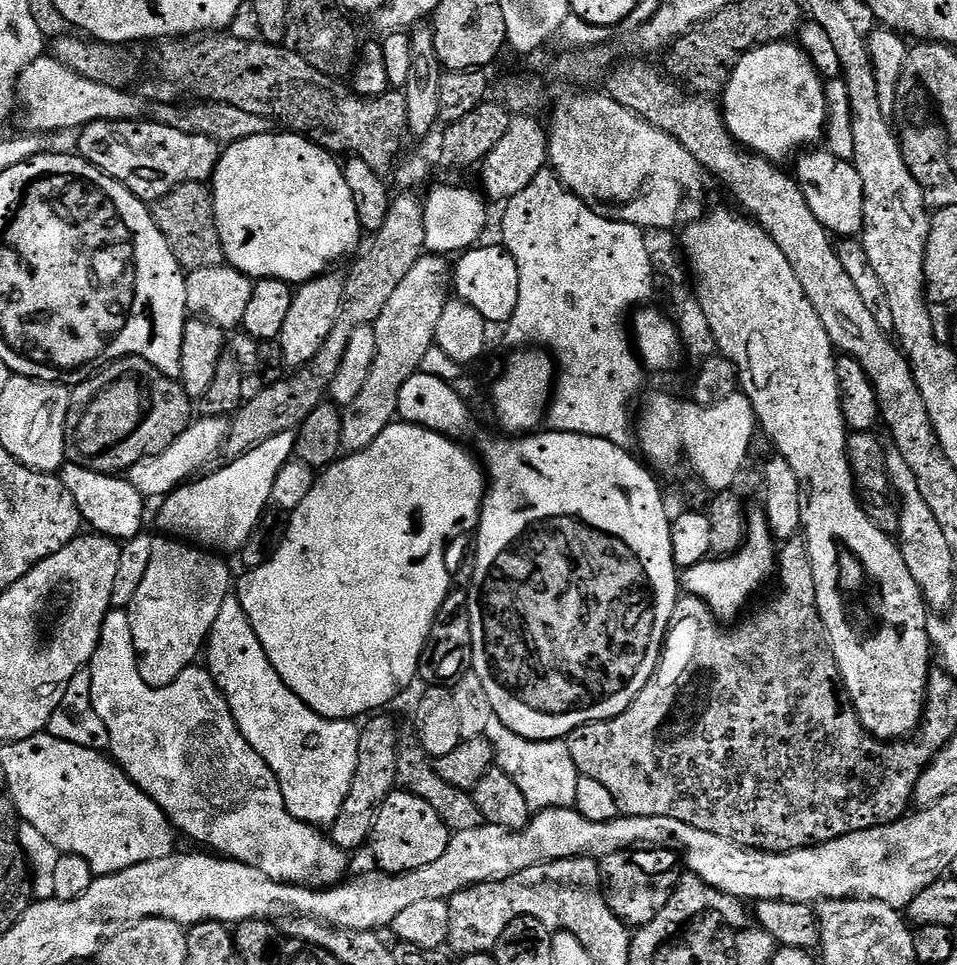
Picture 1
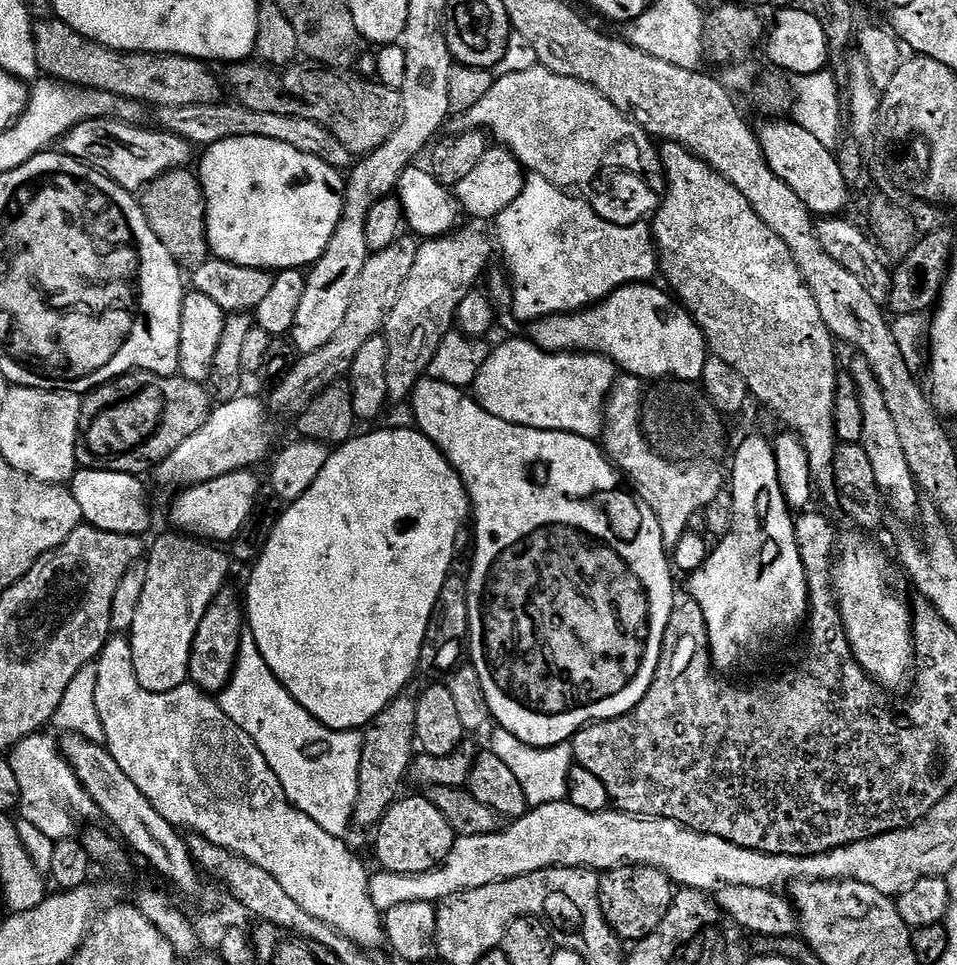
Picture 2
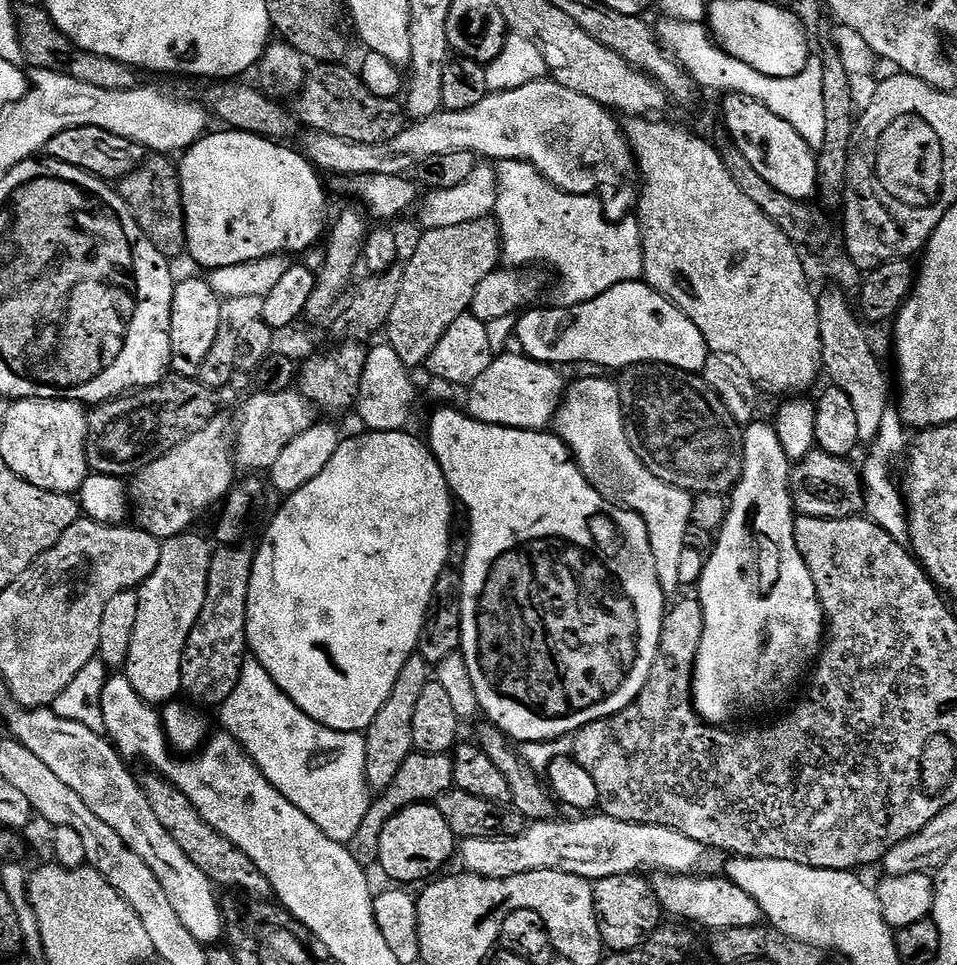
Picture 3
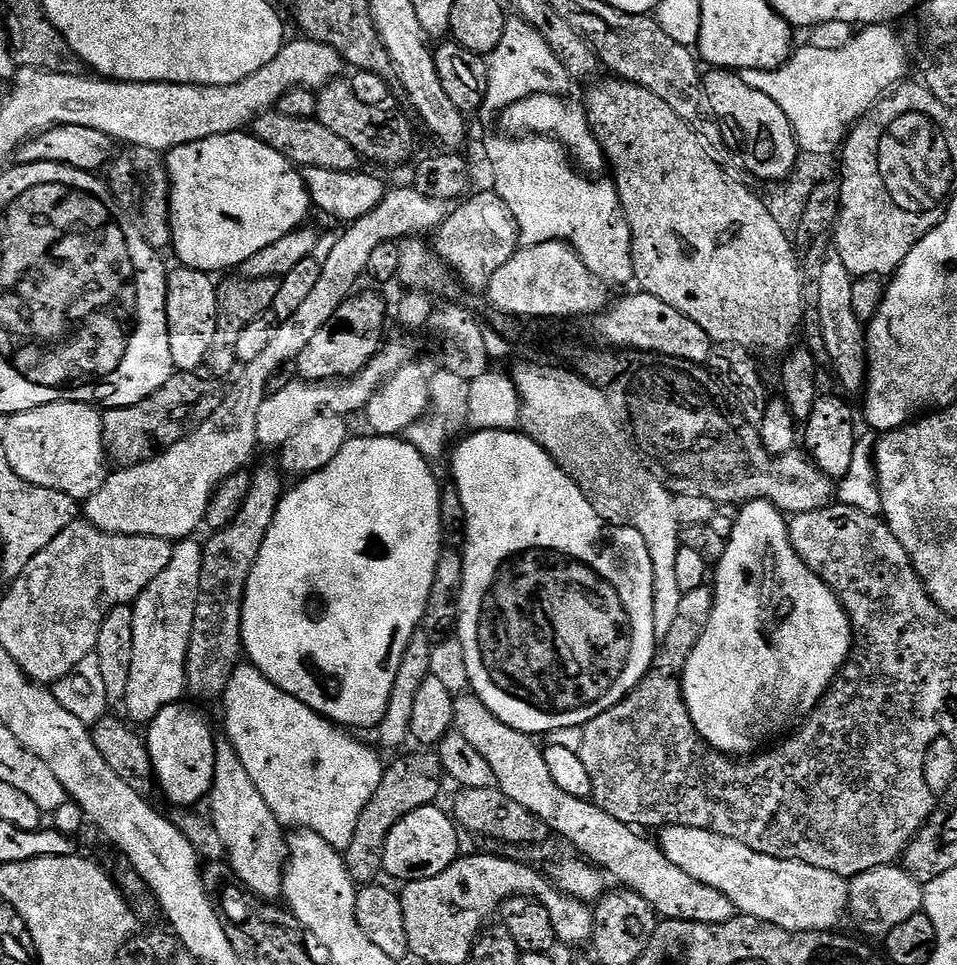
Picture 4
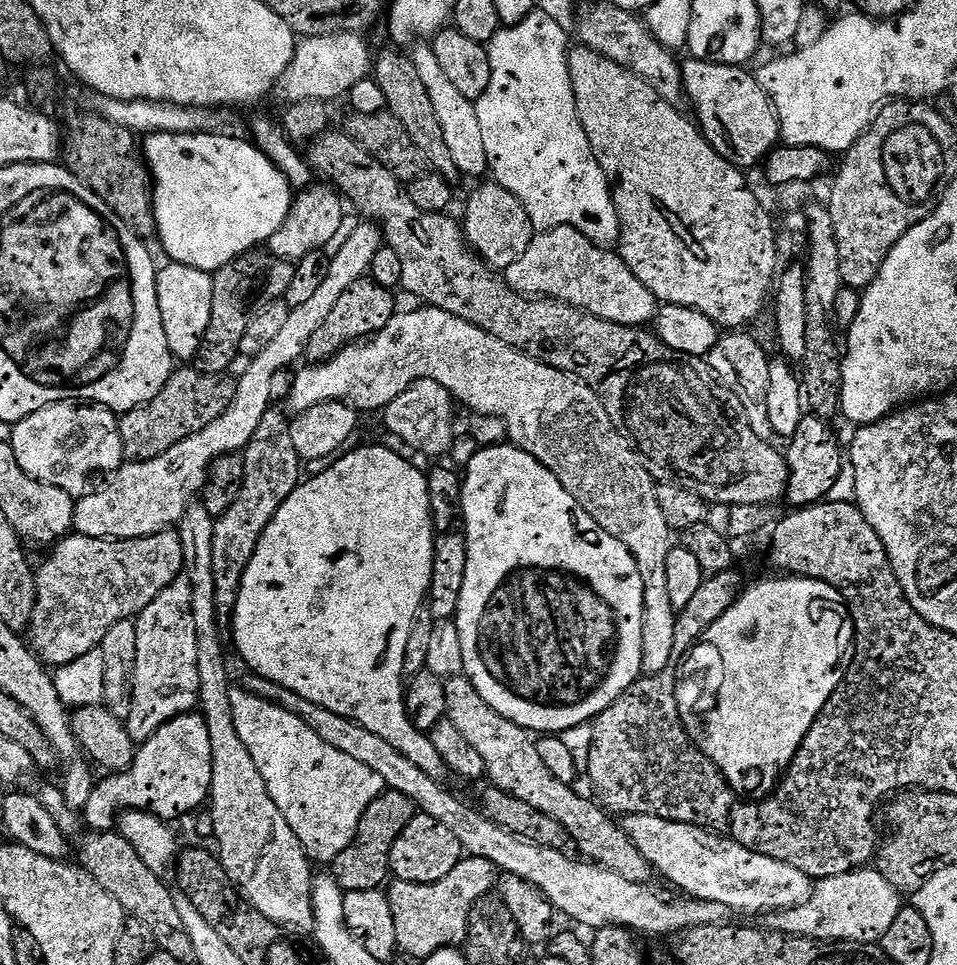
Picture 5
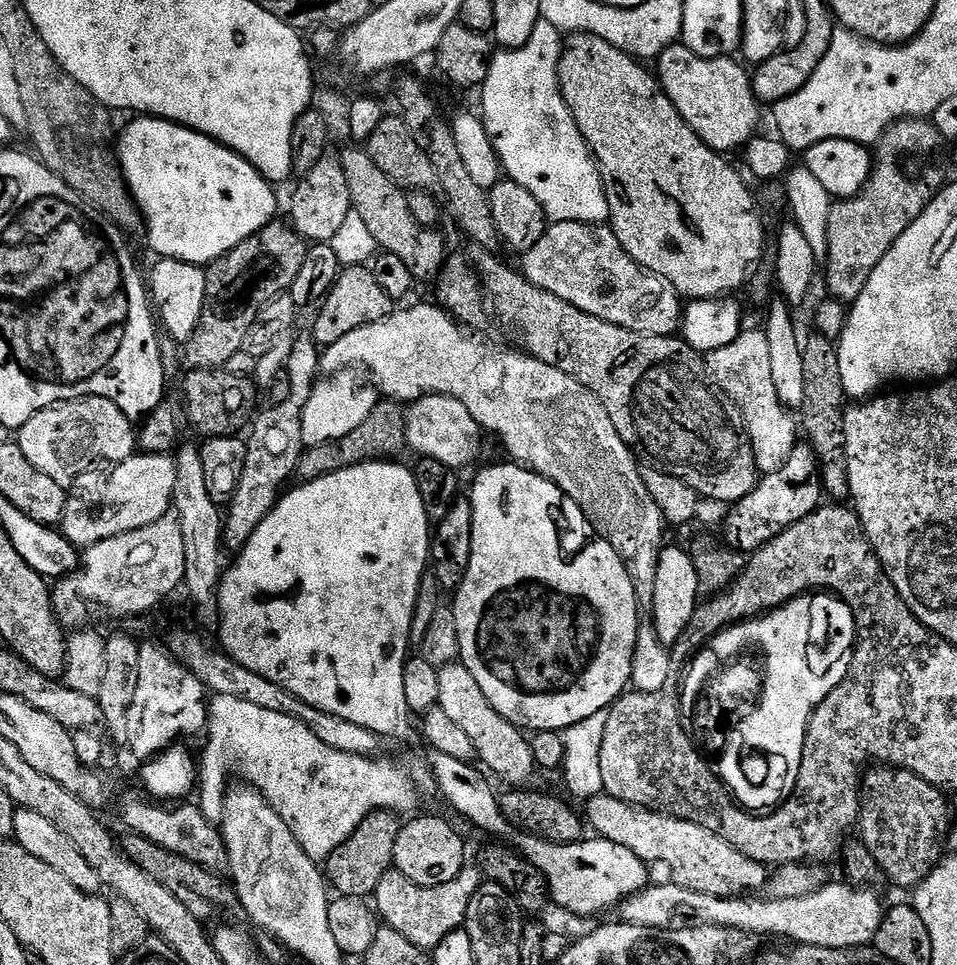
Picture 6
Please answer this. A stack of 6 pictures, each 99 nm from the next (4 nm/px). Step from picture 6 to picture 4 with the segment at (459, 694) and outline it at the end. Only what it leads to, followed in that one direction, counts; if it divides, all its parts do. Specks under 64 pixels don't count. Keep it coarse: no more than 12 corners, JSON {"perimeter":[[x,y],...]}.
{"perimeter":[[475,696],[454,731],[496,787],[666,920],[726,922],[734,902],[655,839],[558,790],[544,748]]}

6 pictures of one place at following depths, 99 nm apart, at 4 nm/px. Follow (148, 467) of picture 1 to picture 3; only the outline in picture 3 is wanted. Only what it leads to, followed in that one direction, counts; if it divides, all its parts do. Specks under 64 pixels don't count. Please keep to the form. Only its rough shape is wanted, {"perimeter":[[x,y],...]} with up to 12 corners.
{"perimeter":[[299,390],[257,391],[240,412],[234,460],[270,470],[312,427]]}

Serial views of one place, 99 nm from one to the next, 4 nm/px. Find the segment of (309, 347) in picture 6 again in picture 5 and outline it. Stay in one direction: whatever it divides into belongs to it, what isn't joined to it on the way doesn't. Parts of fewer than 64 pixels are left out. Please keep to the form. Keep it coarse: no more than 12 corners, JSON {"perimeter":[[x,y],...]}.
{"perimeter":[[266,413],[244,485],[215,517],[214,606],[236,613],[246,566],[302,482],[289,417]]}

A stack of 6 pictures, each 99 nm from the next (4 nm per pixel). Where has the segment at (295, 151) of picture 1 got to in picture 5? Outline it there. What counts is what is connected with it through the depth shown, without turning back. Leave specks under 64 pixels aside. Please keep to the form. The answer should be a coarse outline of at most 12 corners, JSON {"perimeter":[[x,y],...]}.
{"perimeter":[[149,132],[158,242],[213,274],[267,245],[292,184],[256,147]]}

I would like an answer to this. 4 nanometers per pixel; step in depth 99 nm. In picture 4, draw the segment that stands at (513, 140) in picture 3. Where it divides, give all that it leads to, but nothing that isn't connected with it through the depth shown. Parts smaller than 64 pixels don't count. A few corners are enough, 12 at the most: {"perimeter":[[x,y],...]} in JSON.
{"perimeter":[[537,92],[499,117],[507,135],[551,136],[584,174],[605,171],[588,113]]}

